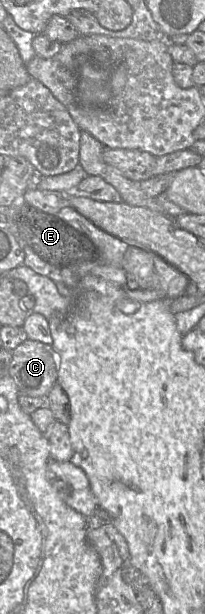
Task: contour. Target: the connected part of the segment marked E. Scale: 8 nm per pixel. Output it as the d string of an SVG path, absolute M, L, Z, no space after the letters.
M22 205L19 216L16 218L18 240L24 250L24 265L36 273L60 282L75 289L80 280L93 275L116 282L130 290L153 290L165 295L167 299L176 299L186 294L189 278L166 262L159 255L137 246L130 246L127 242L117 238L95 226L91 221L81 215L72 207L64 207L56 215L47 214L35 207Z

